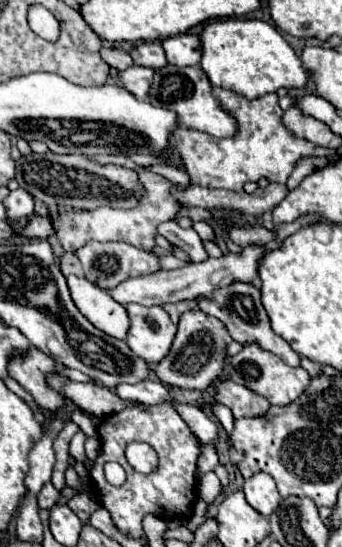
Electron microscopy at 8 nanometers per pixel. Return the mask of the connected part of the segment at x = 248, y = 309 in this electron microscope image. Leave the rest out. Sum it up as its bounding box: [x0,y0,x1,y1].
[197,282,301,366]

